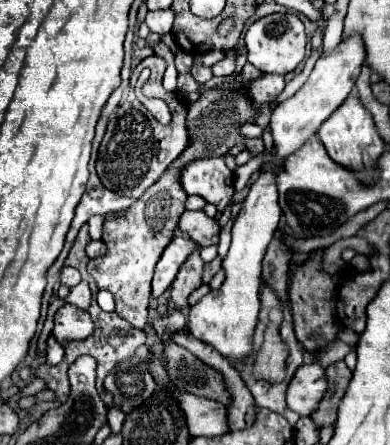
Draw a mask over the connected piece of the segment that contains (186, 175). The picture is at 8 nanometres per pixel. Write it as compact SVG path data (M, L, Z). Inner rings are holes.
M200 158L180 168L180 186L186 194L198 194L206 202L214 204L220 212L226 208L234 194L232 170L224 164L224 158Z

